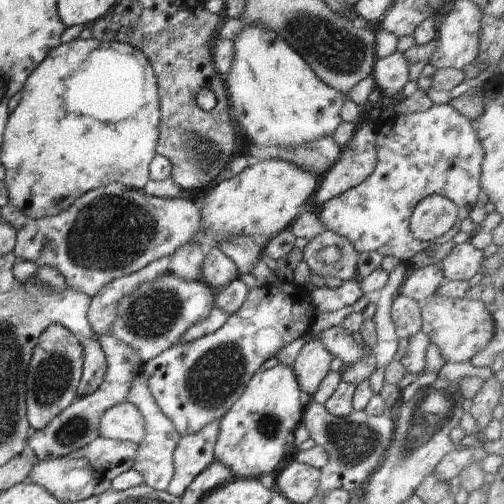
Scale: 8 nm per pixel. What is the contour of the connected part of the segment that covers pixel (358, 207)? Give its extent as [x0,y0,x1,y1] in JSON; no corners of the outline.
[319,103,484,264]

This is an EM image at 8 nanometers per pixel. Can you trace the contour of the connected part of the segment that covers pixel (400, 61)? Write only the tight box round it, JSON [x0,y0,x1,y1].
[375,51,409,92]

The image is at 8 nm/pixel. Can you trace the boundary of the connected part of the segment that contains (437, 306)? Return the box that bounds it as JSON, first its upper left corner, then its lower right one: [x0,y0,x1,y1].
[421,295,496,362]

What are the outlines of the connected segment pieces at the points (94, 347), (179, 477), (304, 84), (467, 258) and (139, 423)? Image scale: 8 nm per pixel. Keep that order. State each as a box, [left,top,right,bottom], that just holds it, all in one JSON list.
[[77,336,107,399],[167,422,219,497],[223,24,348,148],[442,241,484,281],[100,403,145,445]]

